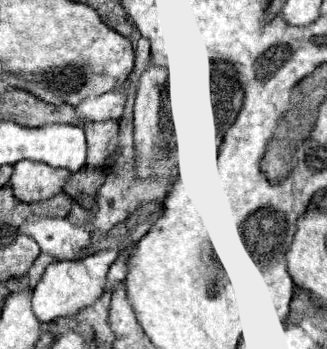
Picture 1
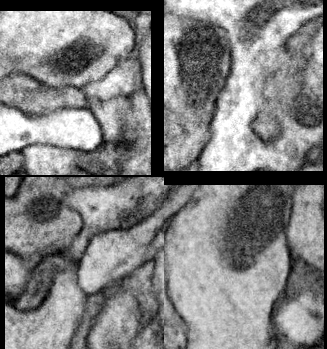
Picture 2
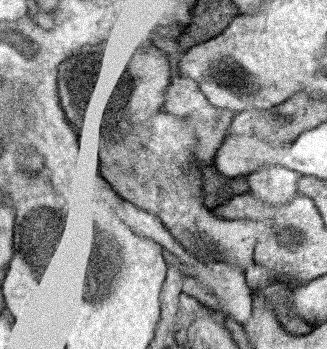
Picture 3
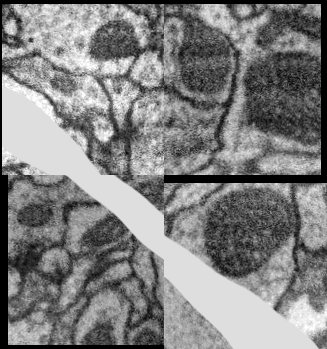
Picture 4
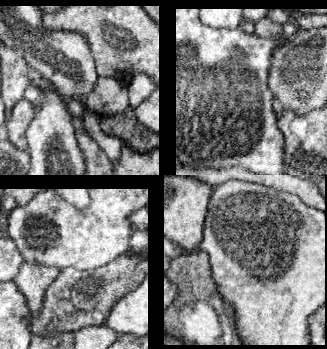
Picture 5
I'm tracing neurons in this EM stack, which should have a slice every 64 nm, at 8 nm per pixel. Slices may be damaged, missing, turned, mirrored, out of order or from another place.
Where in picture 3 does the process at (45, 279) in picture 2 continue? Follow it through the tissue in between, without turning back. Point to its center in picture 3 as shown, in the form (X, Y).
(276, 296)

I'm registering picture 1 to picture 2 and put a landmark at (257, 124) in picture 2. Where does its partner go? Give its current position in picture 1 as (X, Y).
(264, 163)

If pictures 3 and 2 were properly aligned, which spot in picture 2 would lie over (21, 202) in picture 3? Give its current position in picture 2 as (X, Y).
(281, 164)

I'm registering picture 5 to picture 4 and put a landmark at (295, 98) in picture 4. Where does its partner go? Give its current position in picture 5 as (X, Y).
(211, 115)

